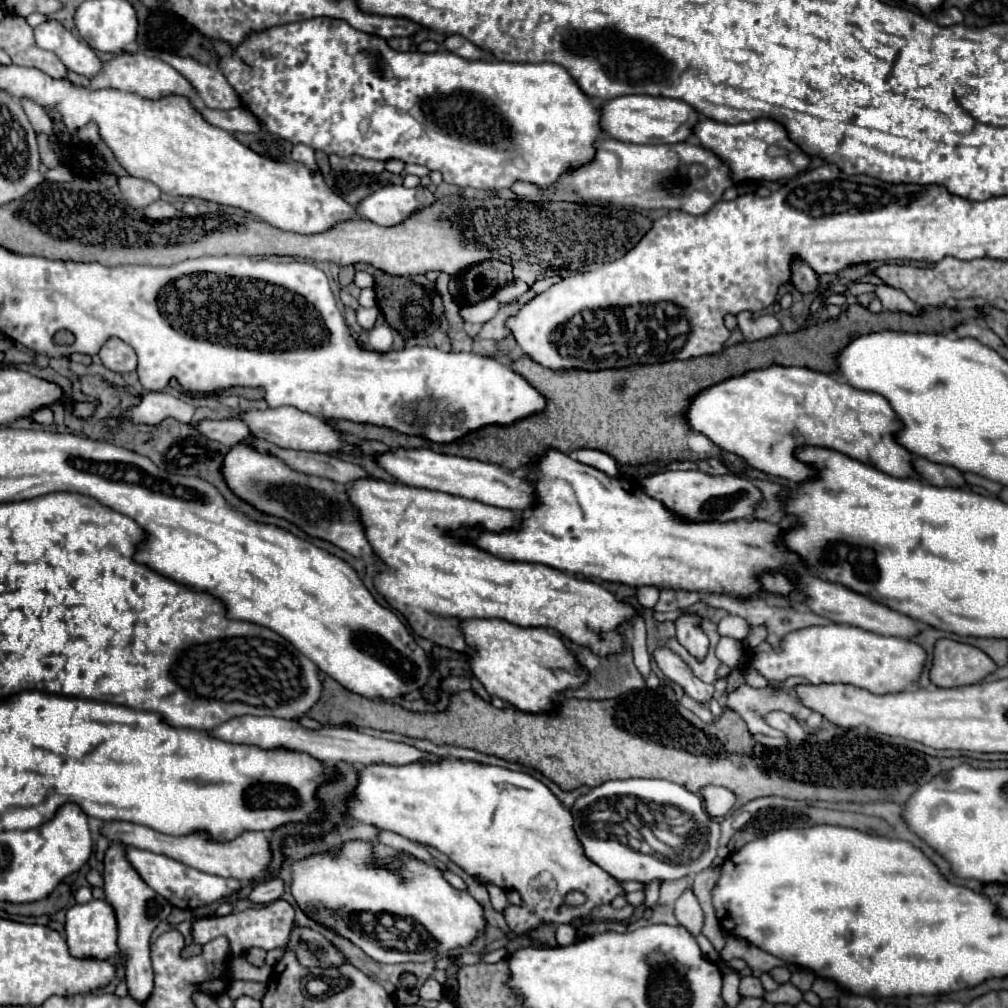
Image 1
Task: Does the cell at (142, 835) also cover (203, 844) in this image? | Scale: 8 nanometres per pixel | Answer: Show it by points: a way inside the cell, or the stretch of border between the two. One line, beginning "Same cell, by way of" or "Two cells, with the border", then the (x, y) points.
Same cell, by way of (172, 849)

